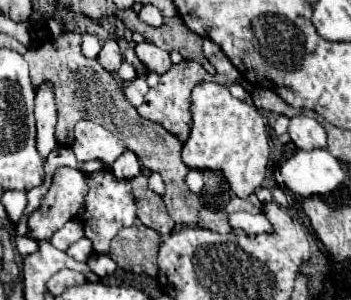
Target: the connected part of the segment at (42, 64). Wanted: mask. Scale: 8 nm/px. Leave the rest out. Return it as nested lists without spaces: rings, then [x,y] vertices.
[[[62,32],[58,38],[46,38],[32,50],[24,54],[24,60],[29,64],[30,78],[34,84],[34,90],[38,90],[42,84],[52,84],[56,104],[58,104],[58,124],[56,124],[56,140],[62,146],[72,144],[72,130],[78,120],[92,120],[108,128],[112,134],[116,134],[126,150],[132,150],[144,168],[152,172],[160,172],[166,182],[166,193],[162,197],[168,208],[168,214],[174,218],[176,224],[190,224],[190,226],[202,226],[214,232],[230,232],[228,218],[224,212],[212,212],[206,210],[198,196],[190,194],[184,178],[188,174],[186,164],[180,158],[182,142],[178,136],[170,134],[166,128],[162,128],[156,122],[144,120],[138,116],[138,112],[128,104],[124,98],[122,88],[114,80],[110,72],[106,72],[98,60],[90,60],[82,56],[80,52],[80,34],[78,32]]]

